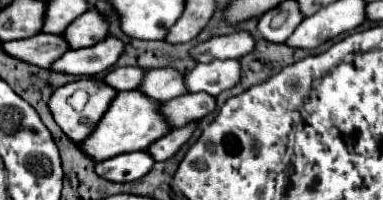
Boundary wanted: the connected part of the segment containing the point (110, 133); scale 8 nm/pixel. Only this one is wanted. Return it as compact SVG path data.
M139 90L119 92L111 102L111 106L107 108L107 112L103 114L103 118L99 120L97 128L83 142L79 142L79 148L87 158L101 162L125 152L147 150L165 132L167 132L167 122L163 120L163 116L159 116L159 102L147 98Z

